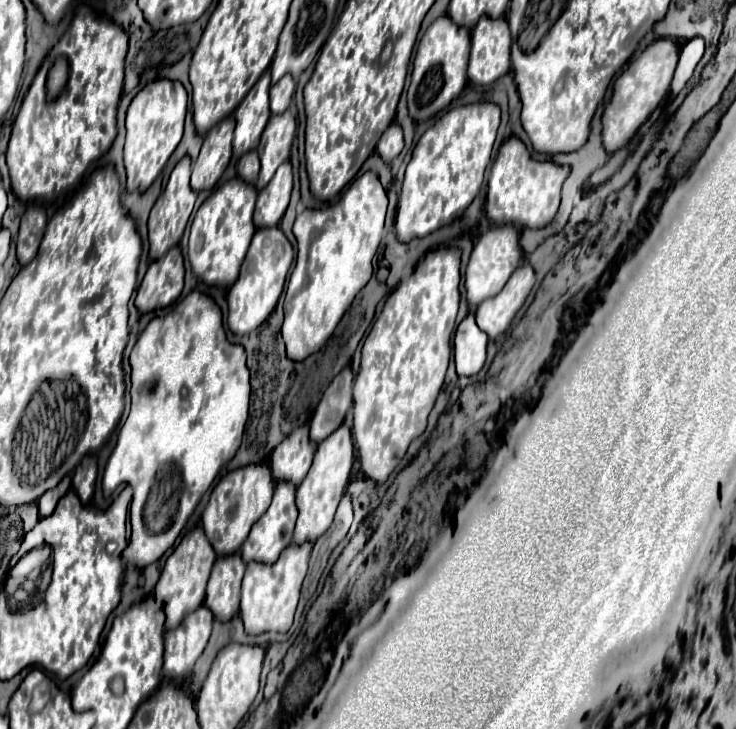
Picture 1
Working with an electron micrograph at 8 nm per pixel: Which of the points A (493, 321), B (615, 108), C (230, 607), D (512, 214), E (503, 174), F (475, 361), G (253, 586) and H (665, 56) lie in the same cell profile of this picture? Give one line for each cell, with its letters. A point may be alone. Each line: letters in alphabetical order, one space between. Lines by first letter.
A
B H
C
D E
F
G

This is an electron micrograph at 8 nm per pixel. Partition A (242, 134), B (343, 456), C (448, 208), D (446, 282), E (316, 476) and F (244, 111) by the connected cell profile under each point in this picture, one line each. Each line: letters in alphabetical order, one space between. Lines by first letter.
A F
B E
C
D

